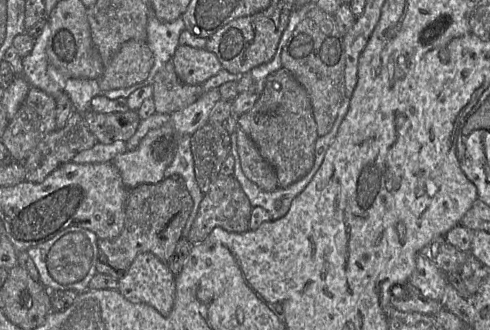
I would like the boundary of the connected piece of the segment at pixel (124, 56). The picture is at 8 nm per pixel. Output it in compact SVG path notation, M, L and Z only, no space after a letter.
M129 40L123 43L98 79L101 91L127 88L143 82L153 63L153 52L146 41Z

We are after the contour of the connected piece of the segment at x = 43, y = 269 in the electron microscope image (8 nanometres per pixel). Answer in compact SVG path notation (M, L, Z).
M79 226L68 227L49 240L29 248L27 252L38 269L40 283L49 291L73 290L80 294L88 289L97 273L96 265L100 255L98 237Z

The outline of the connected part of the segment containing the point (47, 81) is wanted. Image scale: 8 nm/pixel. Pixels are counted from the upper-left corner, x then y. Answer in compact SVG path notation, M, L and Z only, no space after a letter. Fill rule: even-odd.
M47 22L41 34L35 39L33 50L22 58L23 76L32 87L41 89L51 96L66 94L49 78L47 66L47 44L51 34L49 22Z

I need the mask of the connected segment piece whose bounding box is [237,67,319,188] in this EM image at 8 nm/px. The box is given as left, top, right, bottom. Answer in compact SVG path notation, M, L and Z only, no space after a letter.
M284 67L267 77L264 89L256 103L249 111L238 116L237 122L238 127L256 144L261 156L274 168L278 187L286 188L290 186L312 169L315 161L315 144L319 135L311 100L305 88Z

